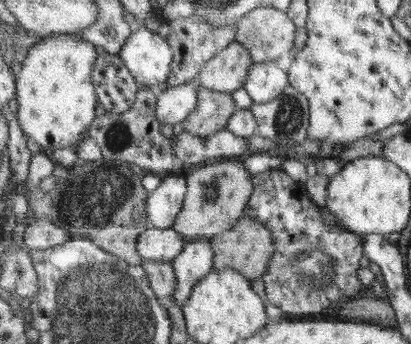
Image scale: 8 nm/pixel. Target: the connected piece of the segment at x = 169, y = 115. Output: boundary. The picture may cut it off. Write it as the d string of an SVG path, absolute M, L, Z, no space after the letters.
M190 83L169 86L159 92L157 99L157 120L173 125L187 120L197 106L197 88Z

